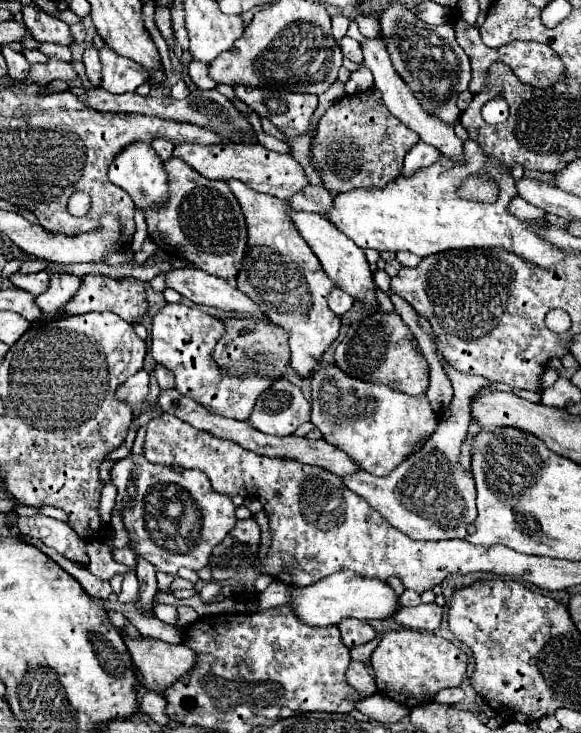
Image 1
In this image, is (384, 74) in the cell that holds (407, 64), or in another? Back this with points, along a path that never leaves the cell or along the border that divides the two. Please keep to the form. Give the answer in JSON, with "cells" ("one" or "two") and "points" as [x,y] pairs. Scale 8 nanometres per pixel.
{"cells":"two","points":[[383,40],[394,68],[401,76],[401,79],[409,86],[417,101],[421,102],[426,112],[438,117],[438,120],[453,126]]}

